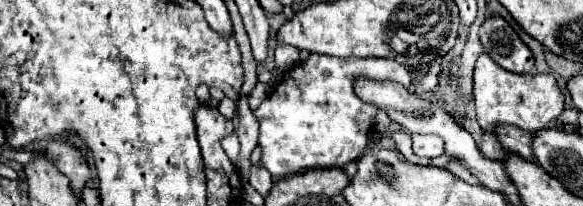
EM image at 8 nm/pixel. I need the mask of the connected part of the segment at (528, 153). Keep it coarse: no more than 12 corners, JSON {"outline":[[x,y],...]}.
{"outline":[[497,128],[501,146],[525,160],[535,160],[533,132]]}

